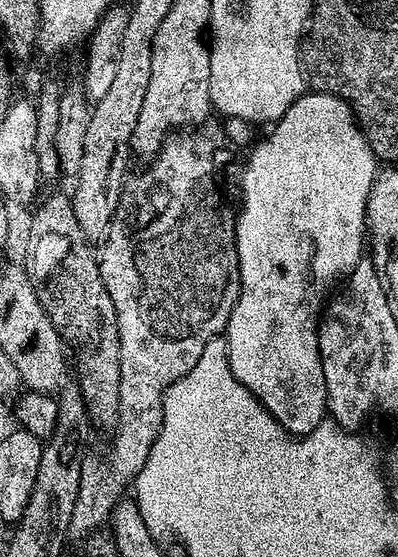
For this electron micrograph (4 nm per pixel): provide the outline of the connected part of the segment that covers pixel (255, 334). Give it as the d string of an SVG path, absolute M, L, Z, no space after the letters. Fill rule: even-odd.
M302 94L287 111L283 112L282 118L273 124L272 130L274 132L271 133L270 139L264 140L262 144L259 142L249 152L249 154L251 153L250 160L247 161L246 168L242 171L242 211L240 207L236 215L236 226L234 228L234 242L238 244L238 264L240 265L242 292L239 293L236 305L232 309L232 317L226 326L224 338L230 358L230 368L238 384L246 388L247 391L251 391L266 406L268 413L272 413L272 417L276 417L276 421L285 431L290 432L295 437L301 437L311 435L328 415L326 382L324 381L324 369L322 368L322 358L318 348L318 324L332 292L354 272L354 266L364 257L364 236L367 234L366 206L368 205L370 190L380 170L380 163L371 149L365 133L358 125L353 107L335 95Z

